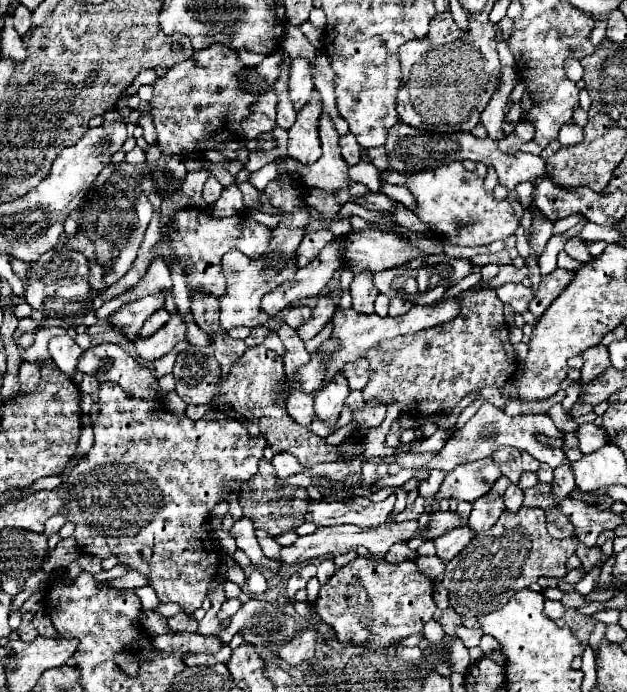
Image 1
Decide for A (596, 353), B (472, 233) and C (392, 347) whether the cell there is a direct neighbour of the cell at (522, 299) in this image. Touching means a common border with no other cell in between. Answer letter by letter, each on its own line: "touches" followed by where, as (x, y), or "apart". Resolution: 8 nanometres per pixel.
A: apart
B: apart
C: touches (499, 298)

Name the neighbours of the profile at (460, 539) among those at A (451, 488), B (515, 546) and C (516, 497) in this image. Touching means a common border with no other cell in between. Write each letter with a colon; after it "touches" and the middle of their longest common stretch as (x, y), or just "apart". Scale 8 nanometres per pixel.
A: apart
B: touches (462, 550)
C: apart

